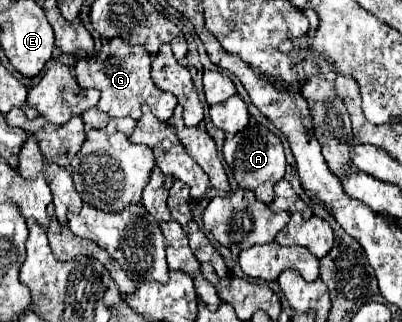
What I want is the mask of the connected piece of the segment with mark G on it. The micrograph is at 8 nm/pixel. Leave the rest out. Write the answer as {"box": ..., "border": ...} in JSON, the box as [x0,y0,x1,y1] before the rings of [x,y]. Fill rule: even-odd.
{"box":[75,38,177,122],"border":[[[113,38],[109,40],[99,56],[81,58],[75,66],[75,78],[81,88],[97,88],[101,92],[101,100],[97,108],[111,118],[131,116],[133,120],[141,118],[141,106],[147,104],[151,112],[161,120],[167,122],[173,116],[177,106],[177,98],[153,86],[151,82],[151,56],[143,50],[143,46],[127,46],[127,42]]]}

